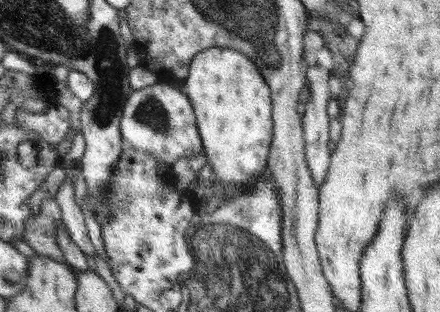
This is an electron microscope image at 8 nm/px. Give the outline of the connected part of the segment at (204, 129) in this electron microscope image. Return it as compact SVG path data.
M213 46L194 56L184 93L195 113L204 154L218 176L219 194L240 194L236 186L263 177L273 139L272 100L258 67L245 54Z

